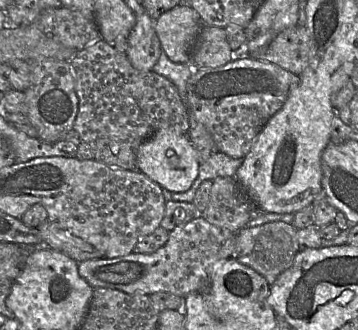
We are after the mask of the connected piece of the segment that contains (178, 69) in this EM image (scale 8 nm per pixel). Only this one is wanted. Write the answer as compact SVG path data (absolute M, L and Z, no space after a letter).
M162 49L160 57L153 67L153 71L168 78L174 83L178 89L180 98L185 105L188 120L194 120L196 123L199 123L188 104L187 97L187 83L193 73L191 64L172 62Z

